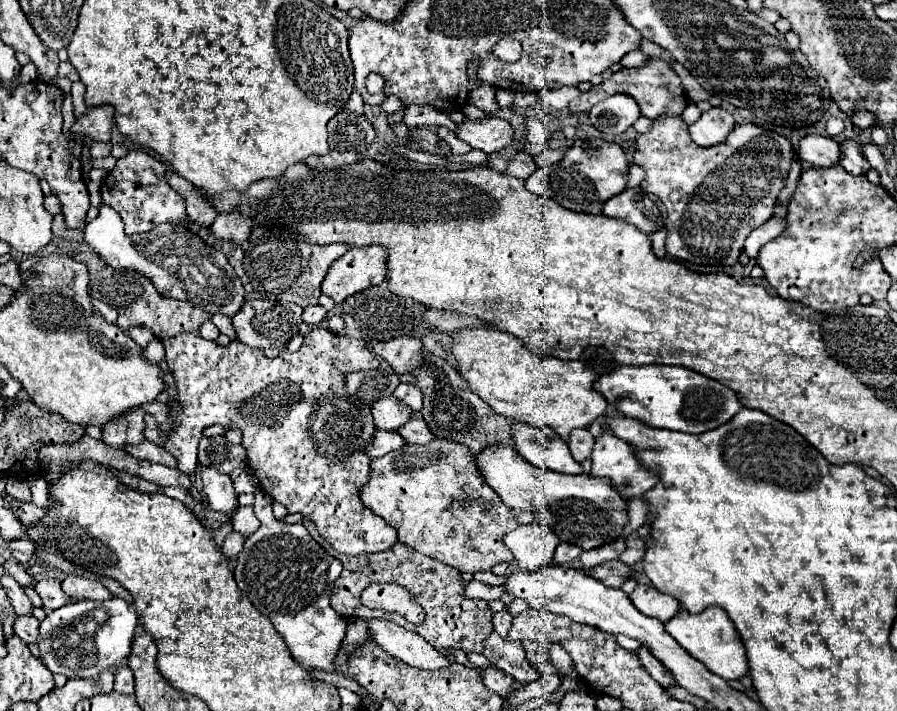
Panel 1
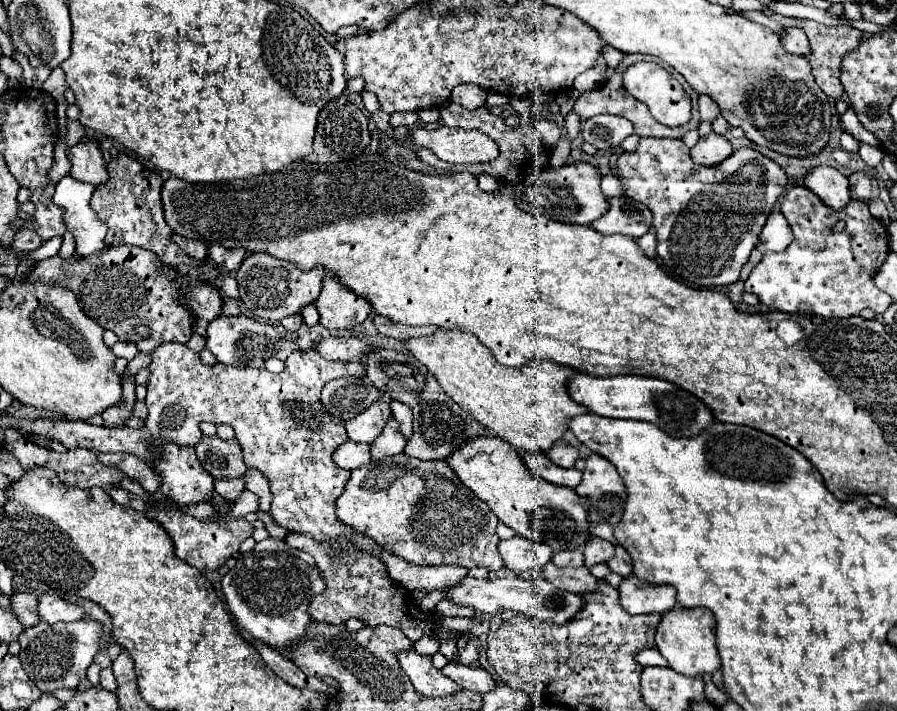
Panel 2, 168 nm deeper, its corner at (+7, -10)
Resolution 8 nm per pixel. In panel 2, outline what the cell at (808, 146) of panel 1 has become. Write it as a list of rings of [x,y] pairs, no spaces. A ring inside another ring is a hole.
[[[820,164],[804,176],[804,182],[816,196],[822,198],[824,204],[832,206],[834,210],[840,210],[840,206],[848,204],[848,178],[840,170]]]

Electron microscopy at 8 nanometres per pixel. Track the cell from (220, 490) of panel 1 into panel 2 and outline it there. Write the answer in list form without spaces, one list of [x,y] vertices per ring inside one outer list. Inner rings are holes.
[[[168,442],[168,446],[162,446],[160,450],[164,450],[164,458],[160,458],[160,462],[152,462],[152,466],[156,470],[160,470],[162,494],[166,498],[170,498],[176,504],[200,504],[200,502],[206,502],[216,496],[214,478],[200,466],[194,448],[190,448],[190,446],[180,448],[180,446],[172,446],[172,442]]]

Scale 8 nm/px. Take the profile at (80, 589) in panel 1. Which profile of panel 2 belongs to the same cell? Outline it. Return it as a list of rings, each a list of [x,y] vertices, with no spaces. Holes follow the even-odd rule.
[[[44,594],[40,598],[40,618],[46,622],[46,624],[54,624],[54,622],[74,622],[74,620],[82,620],[86,616],[84,608],[78,606],[78,604],[72,604],[72,602],[66,602],[62,600],[60,596],[54,596],[54,594]]]

